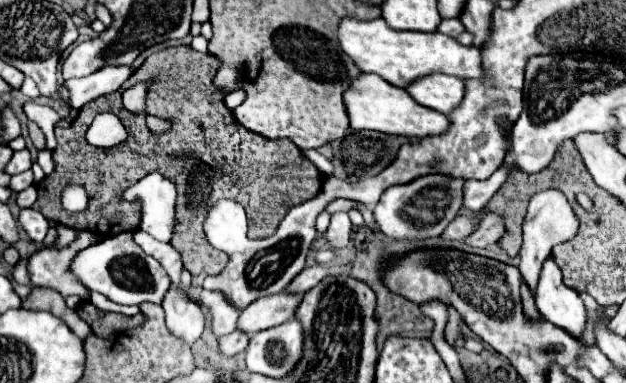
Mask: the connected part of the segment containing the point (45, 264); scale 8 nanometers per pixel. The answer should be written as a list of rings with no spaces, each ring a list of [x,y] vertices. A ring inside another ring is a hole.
[[[78,230],[76,238],[68,246],[34,252],[28,264],[32,286],[48,286],[58,290],[62,296],[76,294],[80,300],[88,300],[90,290],[72,274],[70,264],[78,252],[98,244],[100,240],[104,240],[104,236],[90,230]]]

